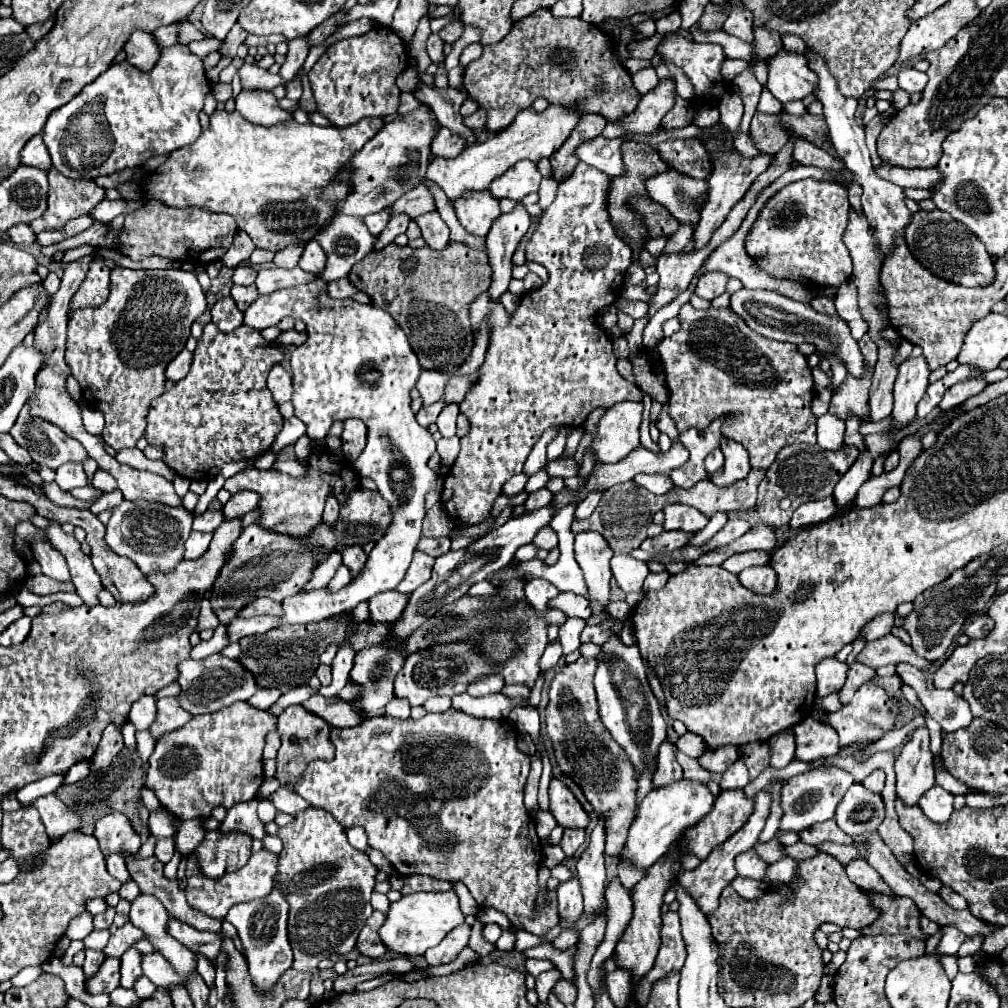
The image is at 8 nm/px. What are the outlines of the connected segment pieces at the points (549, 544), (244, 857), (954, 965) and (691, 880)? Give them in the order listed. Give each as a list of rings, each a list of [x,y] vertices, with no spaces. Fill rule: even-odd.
[[[542,527],[542,529],[536,533],[536,537],[534,537],[534,545],[536,545],[538,549],[550,551],[550,549],[554,549],[554,547],[558,545],[558,535],[556,535],[550,527]]]
[[[208,831],[202,845],[194,851],[202,863],[202,873],[206,877],[220,877],[238,871],[252,855],[252,841],[250,833],[242,831]]]
[[[942,955],[940,963],[942,963],[948,979],[954,979],[958,975],[958,957],[954,957],[954,955]]]
[[[760,791],[754,795],[754,811],[752,815],[748,817],[748,821],[744,823],[744,827],[740,831],[736,831],[728,841],[724,841],[722,845],[718,845],[710,855],[708,859],[704,859],[696,869],[692,871],[682,871],[680,873],[680,881],[682,881],[682,887],[698,901],[698,905],[702,905],[702,911],[708,915],[712,913],[716,907],[718,907],[718,897],[722,893],[722,889],[736,877],[736,869],[734,869],[734,857],[742,851],[748,851],[750,847],[754,847],[754,843],[758,841],[758,835],[760,831],[764,829],[766,825],[766,819],[770,815],[770,805],[772,805],[772,793],[770,791]]]

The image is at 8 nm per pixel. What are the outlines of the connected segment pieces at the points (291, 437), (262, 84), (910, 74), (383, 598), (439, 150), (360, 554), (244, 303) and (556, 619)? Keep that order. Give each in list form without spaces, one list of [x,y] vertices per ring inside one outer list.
[[[290,417],[290,419],[286,419],[284,429],[276,435],[276,439],[274,439],[269,451],[278,453],[286,445],[292,445],[296,439],[300,439],[302,435],[306,435],[306,425],[298,417]]]
[[[248,65],[238,69],[242,89],[246,91],[272,91],[278,83],[284,83],[278,75],[270,75],[266,69],[260,69],[258,65]]]
[[[906,67],[906,69],[900,71],[898,81],[900,81],[900,89],[904,89],[912,95],[912,93],[922,93],[924,91],[924,87],[928,83],[928,75],[922,73],[922,71],[916,71],[912,67]]]
[[[394,589],[390,593],[378,593],[378,597],[370,599],[370,619],[372,621],[398,621],[408,601],[410,601],[408,593],[400,593]]]
[[[442,127],[440,133],[432,141],[432,153],[438,157],[458,157],[464,149],[464,139],[454,135],[450,129]]]
[[[338,545],[338,551],[342,553],[342,561],[344,565],[350,567],[352,577],[358,575],[358,569],[362,569],[362,565],[366,563],[366,553],[362,551],[362,547],[346,547],[346,545]]]
[[[232,285],[232,299],[236,301],[240,311],[244,311],[250,305],[250,301],[254,301],[254,297],[258,297],[256,285],[246,285],[246,287],[244,285]]]
[[[546,609],[546,611],[542,611],[542,619],[548,623],[548,625],[564,625],[566,623],[566,615],[562,613],[562,611],[558,611],[558,609]]]

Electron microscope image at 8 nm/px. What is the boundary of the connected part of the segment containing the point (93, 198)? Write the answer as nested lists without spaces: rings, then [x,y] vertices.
[[[50,167],[48,171],[48,181],[50,205],[38,221],[30,223],[36,235],[48,229],[62,229],[70,219],[90,213],[104,199],[104,189],[94,181],[68,179],[54,167]]]

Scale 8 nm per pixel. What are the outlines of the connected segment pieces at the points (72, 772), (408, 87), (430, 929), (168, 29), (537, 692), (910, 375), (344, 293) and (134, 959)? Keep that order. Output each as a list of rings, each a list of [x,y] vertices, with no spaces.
[[[82,759],[82,761],[78,761],[76,765],[72,765],[72,767],[68,769],[68,773],[66,773],[64,783],[76,783],[76,781],[84,779],[84,777],[90,773],[90,767],[92,767],[90,763],[92,763],[92,759]]]
[[[407,67],[396,80],[396,85],[401,92],[413,92],[418,82],[417,71]]]
[[[450,889],[444,893],[412,893],[412,895],[404,895],[400,901],[390,905],[386,921],[380,929],[380,939],[390,951],[396,951],[398,955],[416,957],[416,955],[424,955],[426,949],[438,945],[448,931],[452,931],[462,923],[464,923],[464,915],[460,911],[456,891]]]
[[[172,23],[172,25],[164,25],[164,27],[158,27],[154,31],[154,37],[158,39],[158,43],[162,47],[172,47],[178,43],[178,29],[180,29],[180,23]]]
[[[541,673],[538,679],[536,680],[535,686],[531,690],[531,694],[529,695],[530,699],[527,707],[536,707],[539,705],[543,685],[544,685],[544,673]]]
[[[922,355],[908,357],[900,365],[900,373],[894,385],[894,411],[892,411],[894,425],[892,427],[900,423],[908,423],[910,419],[916,417],[916,405],[926,393],[926,387],[930,385],[928,377],[930,377],[930,367]]]
[[[342,278],[328,283],[328,294],[334,299],[350,298],[357,291],[348,278]]]
[[[128,949],[122,957],[122,977],[120,977],[120,985],[126,989],[132,989],[136,979],[142,977],[142,969],[140,969],[140,951],[136,949]]]

